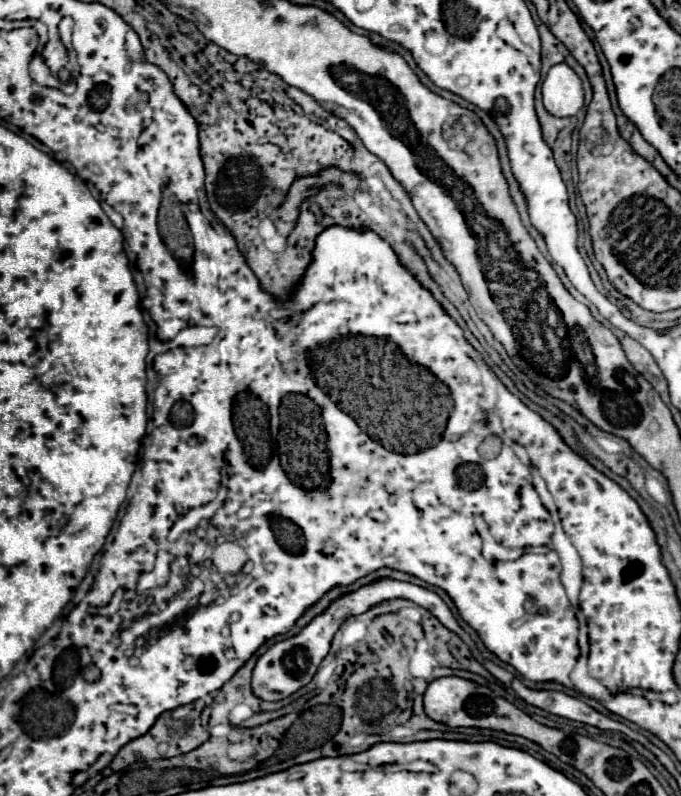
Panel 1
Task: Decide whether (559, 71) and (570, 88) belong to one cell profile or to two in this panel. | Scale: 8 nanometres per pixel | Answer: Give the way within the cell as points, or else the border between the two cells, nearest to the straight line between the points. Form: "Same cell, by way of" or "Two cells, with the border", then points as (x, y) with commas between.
Same cell, by way of (565, 80)

